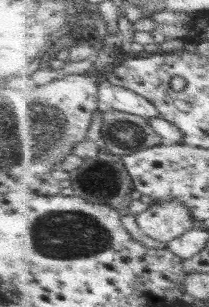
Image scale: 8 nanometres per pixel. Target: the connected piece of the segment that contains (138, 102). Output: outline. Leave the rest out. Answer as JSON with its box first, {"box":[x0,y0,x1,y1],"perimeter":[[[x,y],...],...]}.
{"box":[99,78,160,119],"perimeter":[[[101,78],[99,85],[99,101],[104,107],[111,107],[125,113],[132,113],[145,119],[160,117],[160,111],[156,105],[153,105],[149,99],[126,89],[111,84],[109,79]]]}

